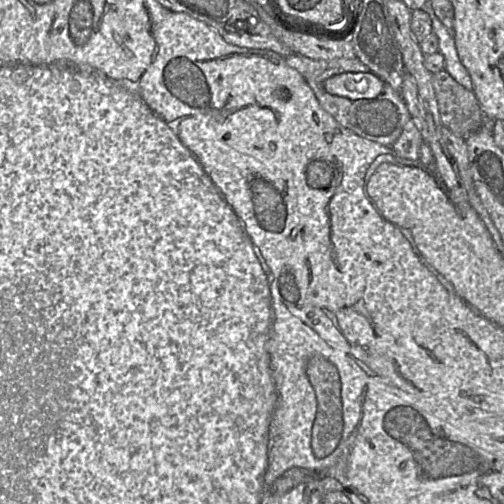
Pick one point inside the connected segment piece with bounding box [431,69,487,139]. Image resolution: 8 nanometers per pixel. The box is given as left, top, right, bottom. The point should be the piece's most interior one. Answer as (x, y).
(460, 111)

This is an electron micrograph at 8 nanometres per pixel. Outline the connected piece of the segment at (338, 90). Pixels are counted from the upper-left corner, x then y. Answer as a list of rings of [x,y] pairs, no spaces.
[[[346,72],[323,82],[323,89],[332,95],[350,98],[369,98],[379,95],[384,82],[371,72]]]

